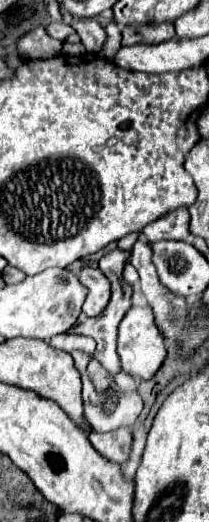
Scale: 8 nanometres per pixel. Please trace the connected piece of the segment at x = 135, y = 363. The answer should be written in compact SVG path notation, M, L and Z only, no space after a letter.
M131 306L127 310L127 314L123 316L121 324L119 324L119 342L117 342L117 354L121 358L121 368L139 378L139 380L149 380L157 370L159 366L163 364L165 360L165 340L161 336L161 332L157 330L155 326L155 320L153 320L153 310L149 310L149 306Z

